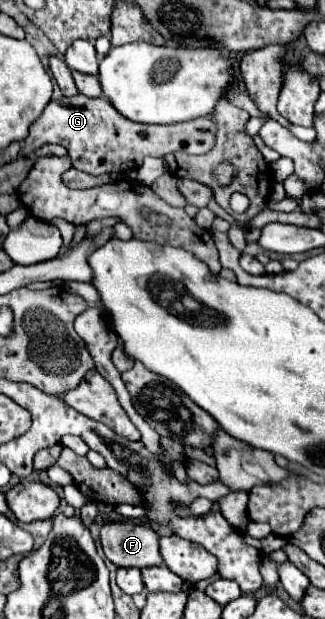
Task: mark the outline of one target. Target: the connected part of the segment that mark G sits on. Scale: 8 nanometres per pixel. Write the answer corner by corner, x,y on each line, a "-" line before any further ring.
59,97
53,99
41,117
33,121
29,129
29,137
25,139
25,157
33,157
33,151
45,143
63,145
67,151
73,167
79,171
87,171
89,175
103,175
103,173
125,173
127,169
137,169
145,157
163,157
165,153
177,153
177,151
187,151
187,153
207,153
213,147
213,137
215,137
215,125
209,121
209,117
197,117
185,123
175,123
175,125
137,125
133,121
125,121
113,105
109,105
109,99
105,97

